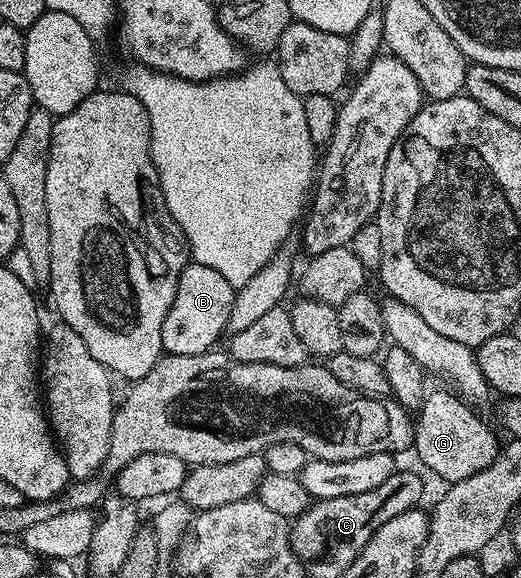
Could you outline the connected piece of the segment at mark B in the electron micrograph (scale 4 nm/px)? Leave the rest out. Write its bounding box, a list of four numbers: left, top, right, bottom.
[162,262,237,356]

